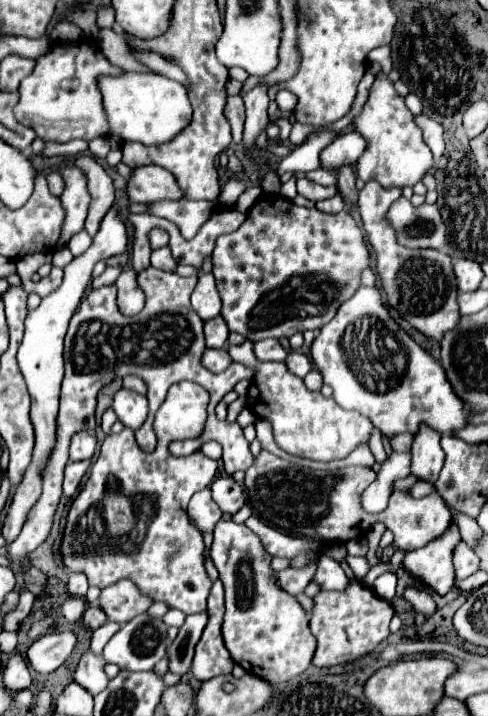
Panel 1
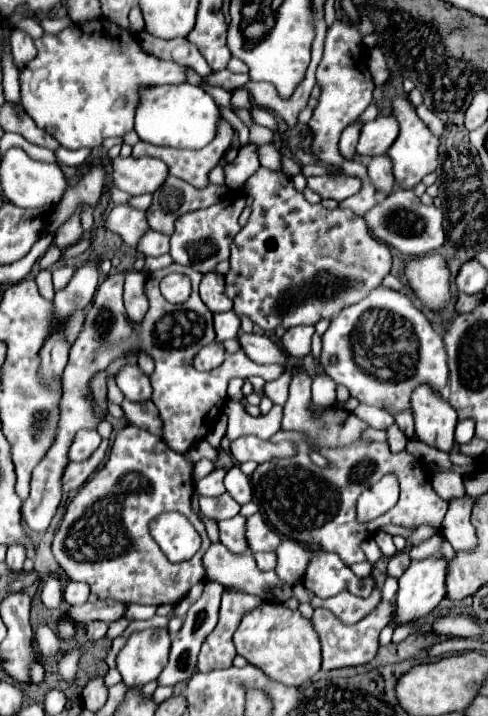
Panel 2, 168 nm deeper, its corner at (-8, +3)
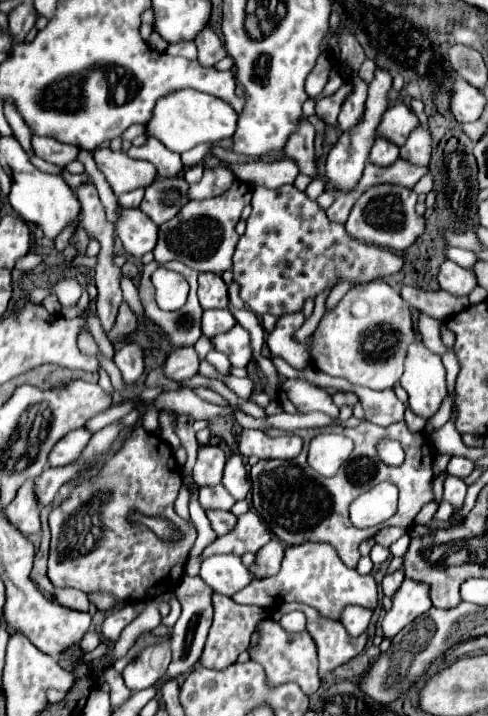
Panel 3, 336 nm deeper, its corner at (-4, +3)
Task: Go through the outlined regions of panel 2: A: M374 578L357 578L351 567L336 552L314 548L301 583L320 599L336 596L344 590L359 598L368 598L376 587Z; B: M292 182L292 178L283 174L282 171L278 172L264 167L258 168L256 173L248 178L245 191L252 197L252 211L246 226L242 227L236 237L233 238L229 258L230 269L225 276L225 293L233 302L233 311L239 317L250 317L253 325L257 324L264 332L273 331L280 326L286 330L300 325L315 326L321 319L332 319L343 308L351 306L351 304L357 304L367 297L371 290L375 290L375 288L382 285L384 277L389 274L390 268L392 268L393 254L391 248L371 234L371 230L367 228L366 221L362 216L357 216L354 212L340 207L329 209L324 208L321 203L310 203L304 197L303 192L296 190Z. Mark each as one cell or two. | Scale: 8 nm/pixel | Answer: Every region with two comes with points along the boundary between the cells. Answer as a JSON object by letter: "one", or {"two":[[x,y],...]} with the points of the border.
{"A":"one","B":"one"}

